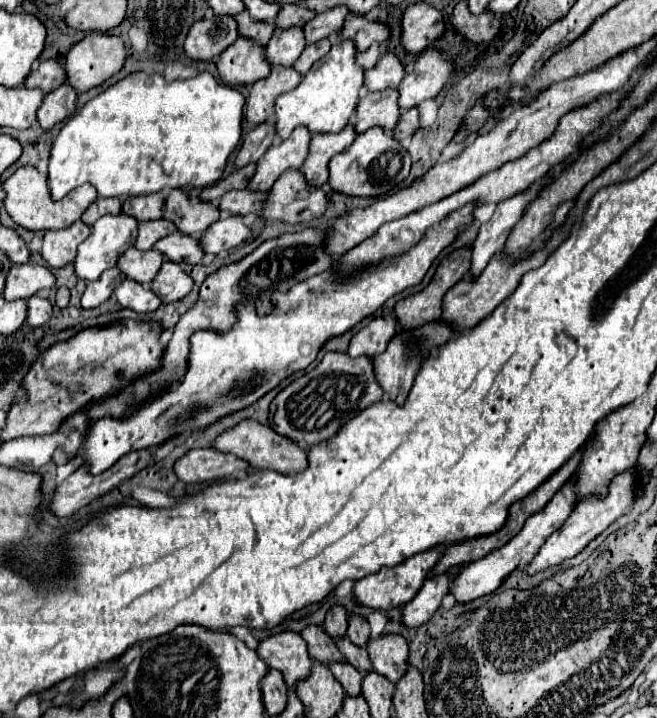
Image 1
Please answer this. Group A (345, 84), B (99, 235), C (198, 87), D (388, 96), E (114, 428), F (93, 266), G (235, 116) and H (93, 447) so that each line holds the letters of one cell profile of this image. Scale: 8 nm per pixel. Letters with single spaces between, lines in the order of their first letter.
A
B F
C G
D
E H

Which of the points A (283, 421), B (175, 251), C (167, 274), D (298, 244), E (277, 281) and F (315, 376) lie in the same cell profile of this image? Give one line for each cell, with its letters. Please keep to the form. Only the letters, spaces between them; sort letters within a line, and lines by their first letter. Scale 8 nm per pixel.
A F
B
C
D E

